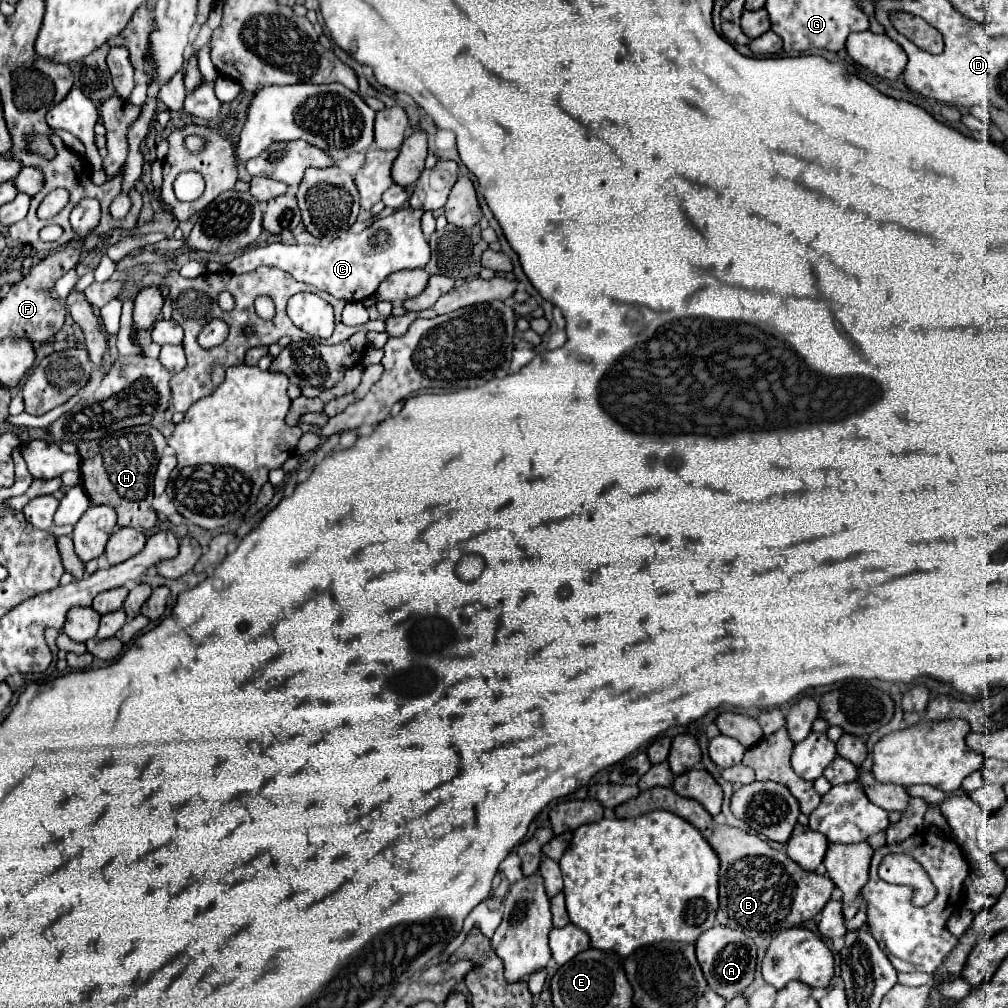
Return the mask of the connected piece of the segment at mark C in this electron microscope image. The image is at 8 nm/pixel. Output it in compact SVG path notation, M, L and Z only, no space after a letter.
M402 207L392 215L374 221L362 233L348 233L342 239L334 239L330 245L284 245L270 243L264 247L254 247L242 255L236 255L228 263L228 271L234 275L250 273L256 267L270 265L286 273L292 273L296 281L310 283L318 291L326 291L336 299L362 301L376 293L378 285L394 271L402 269L422 269L430 261L430 245L420 229L422 211Z

